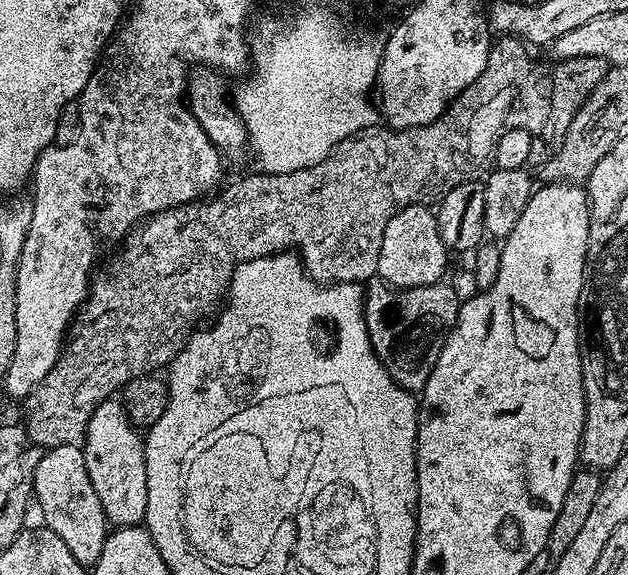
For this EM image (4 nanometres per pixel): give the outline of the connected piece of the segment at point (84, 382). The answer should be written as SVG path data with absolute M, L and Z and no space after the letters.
M502 35L498 40L501 41L498 44L496 41L489 49L487 66L483 70L483 74L479 74L479 78L475 78L475 82L471 82L471 86L467 86L467 90L459 93L449 103L444 114L435 122L418 128L396 129L388 126L363 128L360 132L356 132L354 136L346 138L338 148L333 149L332 154L327 158L323 158L323 162L319 162L315 166L307 166L303 170L291 170L287 174L245 176L242 180L237 180L234 184L229 184L226 188L222 187L220 189L223 196L220 202L217 202L214 198L205 198L200 202L181 204L178 208L169 208L165 212L155 212L152 216L142 220L137 227L132 228L124 240L121 241L116 251L112 253L114 256L109 261L106 259L94 271L89 281L89 295L85 303L77 310L61 357L55 362L55 366L51 366L51 372L47 374L47 378L43 378L43 382L39 382L39 386L31 389L23 401L23 407L25 407L23 427L28 443L30 445L38 444L38 449L41 450L48 450L64 444L81 444L85 439L87 422L91 418L91 414L95 414L95 406L116 397L124 389L127 382L131 382L140 376L150 375L154 370L157 370L160 364L168 366L173 363L173 359L181 353L181 348L188 342L195 329L204 321L201 319L209 311L212 313L226 299L229 283L233 281L233 272L237 269L238 264L243 263L243 261L254 260L260 256L274 256L275 253L286 250L296 250L301 257L301 263L305 265L306 273L318 282L332 282L336 285L368 282L377 276L379 246L383 246L383 230L387 230L387 222L391 222L391 218L395 218L395 214L407 206L429 204L444 196L449 189L459 186L463 182L481 180L494 167L493 151L499 142L499 138L503 138L506 130L526 128L532 136L548 145L551 150L560 148L561 143L565 140L567 130L571 126L571 118L575 118L579 106L583 106L583 102L591 94L591 90L595 90L595 86L599 86L599 82L605 77L607 71L606 61L594 56L576 56L570 60L557 60L544 68L543 65L536 64L529 57L530 49L525 41L518 40L515 36L506 35Z

